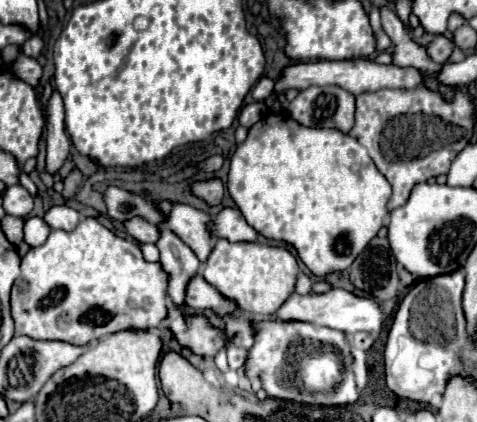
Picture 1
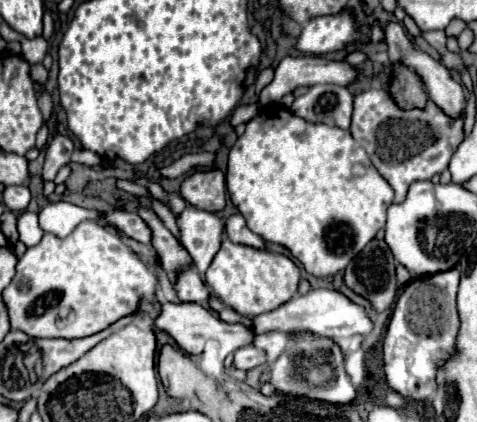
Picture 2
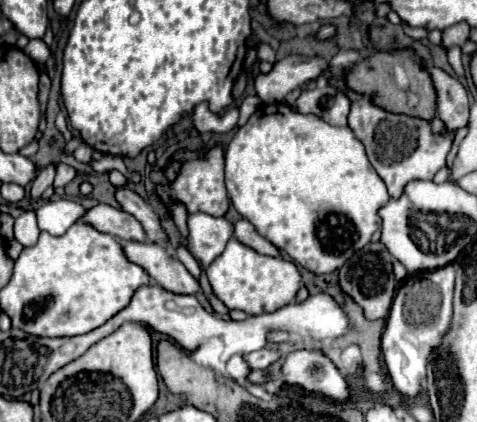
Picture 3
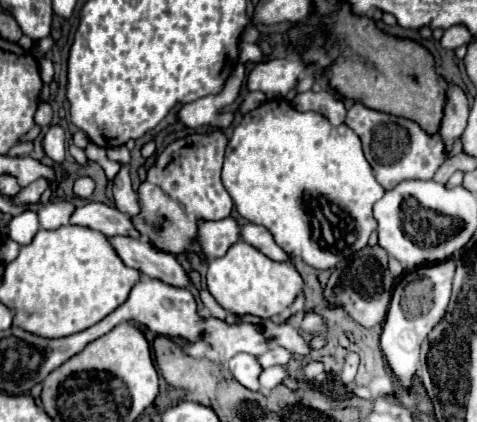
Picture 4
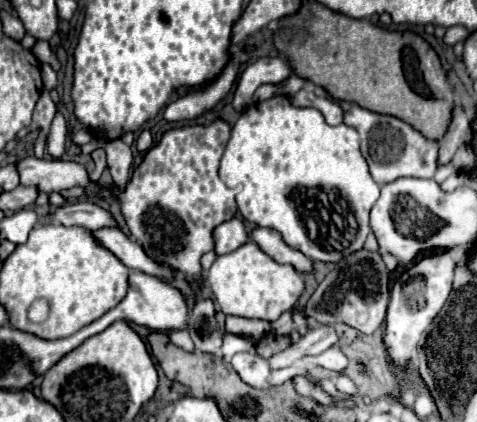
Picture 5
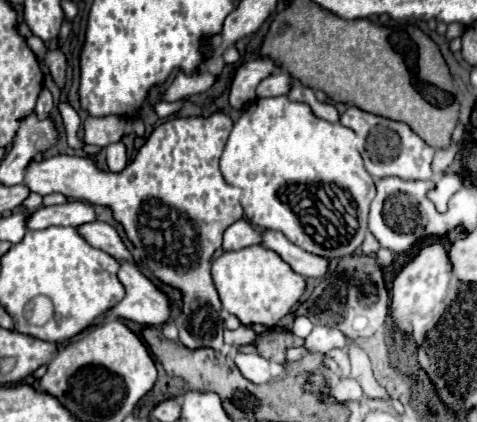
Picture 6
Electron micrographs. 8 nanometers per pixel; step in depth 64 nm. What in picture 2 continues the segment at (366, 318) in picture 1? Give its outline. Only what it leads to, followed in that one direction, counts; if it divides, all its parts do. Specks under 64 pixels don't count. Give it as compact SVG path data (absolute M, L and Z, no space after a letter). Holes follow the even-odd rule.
M310 290L306 296L292 296L286 304L280 308L260 314L254 320L256 332L314 332L320 336L330 336L330 338L346 338L354 334L370 334L374 328L374 322L370 320L368 312L364 306L354 304L348 300L342 292L338 290Z

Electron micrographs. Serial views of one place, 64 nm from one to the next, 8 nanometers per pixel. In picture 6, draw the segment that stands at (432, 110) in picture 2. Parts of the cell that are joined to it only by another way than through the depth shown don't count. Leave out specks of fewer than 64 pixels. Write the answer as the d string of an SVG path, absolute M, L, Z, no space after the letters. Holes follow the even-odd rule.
M348 106L348 110L340 116L340 122L348 128L352 128L358 136L358 150L364 158L366 170L374 180L398 176L404 180L428 180L432 178L432 158L434 148L428 146L412 128L404 122L396 122L390 118L382 118L370 112L364 112L356 106Z

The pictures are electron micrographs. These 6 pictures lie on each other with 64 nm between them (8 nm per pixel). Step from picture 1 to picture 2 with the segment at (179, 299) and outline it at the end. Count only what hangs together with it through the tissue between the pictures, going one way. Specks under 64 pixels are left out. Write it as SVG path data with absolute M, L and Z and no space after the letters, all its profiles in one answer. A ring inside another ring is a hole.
M140 208L138 214L148 222L148 226L152 228L152 246L158 250L160 260L162 260L162 268L168 274L170 284L174 286L180 272L190 268L194 264L192 256L188 254L188 250L178 242L178 238L160 222L160 218L148 208Z

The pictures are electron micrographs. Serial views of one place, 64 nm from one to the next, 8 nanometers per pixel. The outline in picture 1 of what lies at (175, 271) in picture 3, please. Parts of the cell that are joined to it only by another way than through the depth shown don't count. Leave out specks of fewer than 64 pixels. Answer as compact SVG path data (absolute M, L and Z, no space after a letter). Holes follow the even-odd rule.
M196 274L190 280L188 292L186 292L186 304L192 310L214 310L220 318L226 318L226 316L238 312L238 304L224 298L214 286L210 286L202 278L202 274Z

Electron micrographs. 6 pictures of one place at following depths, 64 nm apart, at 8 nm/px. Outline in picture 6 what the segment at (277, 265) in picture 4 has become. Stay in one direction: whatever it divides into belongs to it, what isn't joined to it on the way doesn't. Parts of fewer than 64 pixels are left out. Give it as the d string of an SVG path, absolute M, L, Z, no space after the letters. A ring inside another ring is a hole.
M256 244L236 252L224 252L212 264L212 280L222 302L222 310L240 318L242 324L274 326L300 300L306 288L304 276L296 274L278 254Z

